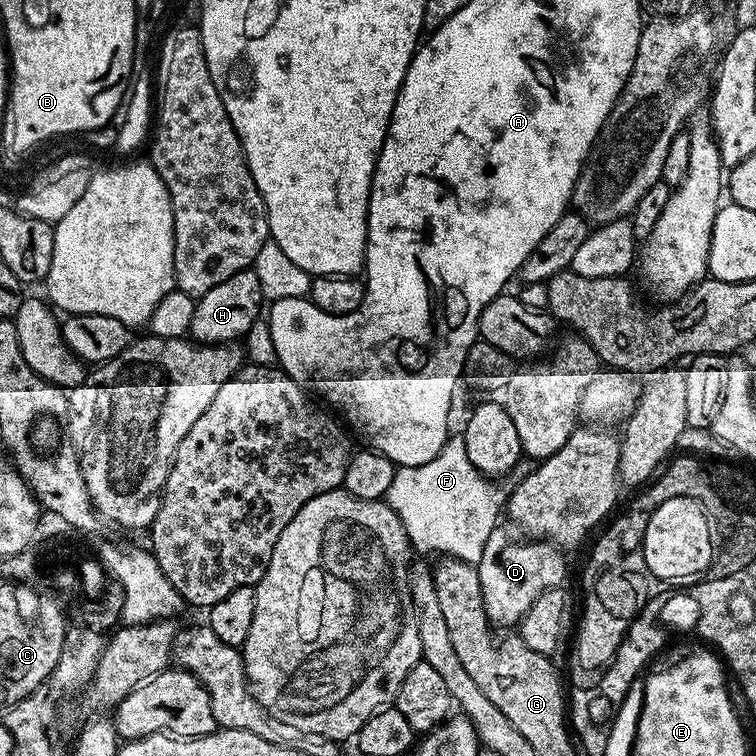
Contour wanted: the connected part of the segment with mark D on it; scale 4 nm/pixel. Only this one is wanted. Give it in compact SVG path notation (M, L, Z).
M497 526L490 538L486 538L486 550L482 550L482 558L475 565L482 586L482 602L486 606L489 621L496 626L519 625L536 599L549 589L559 589L568 576L568 568L564 565L565 553L555 544L519 539L511 540L503 532L503 527Z

